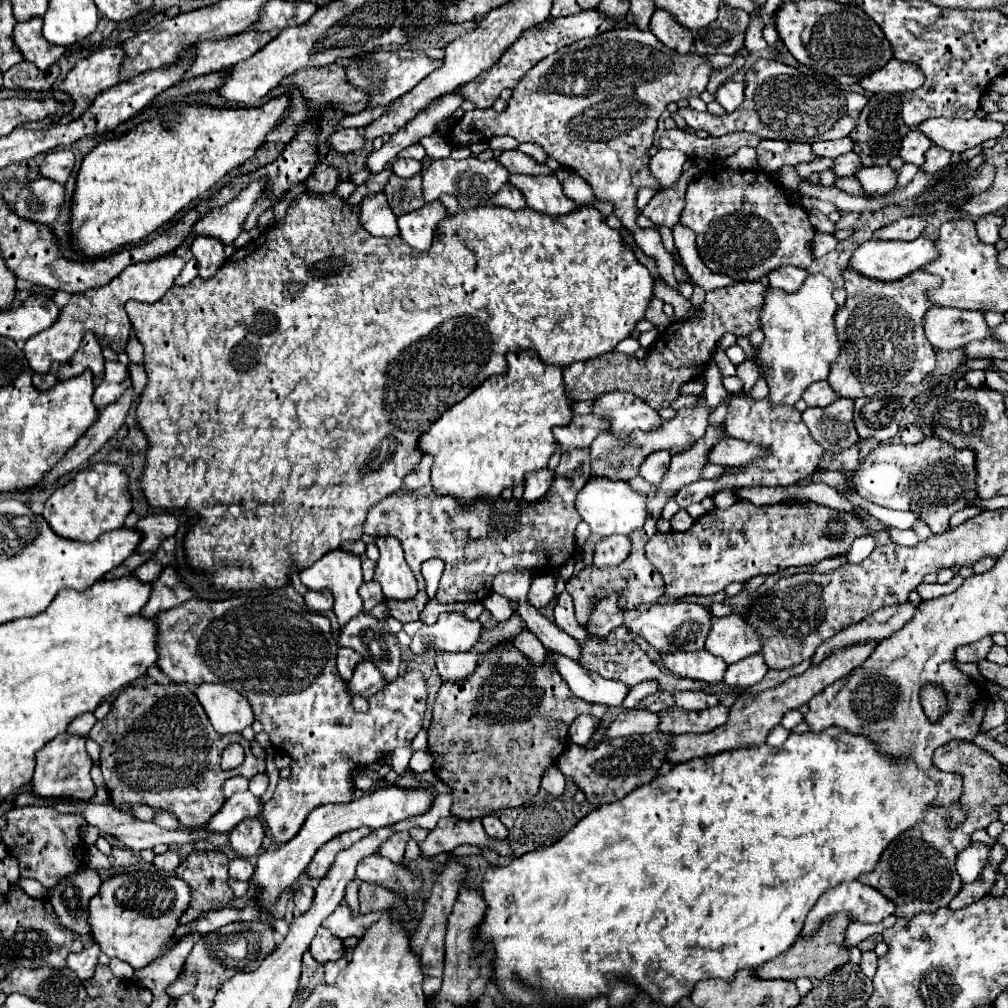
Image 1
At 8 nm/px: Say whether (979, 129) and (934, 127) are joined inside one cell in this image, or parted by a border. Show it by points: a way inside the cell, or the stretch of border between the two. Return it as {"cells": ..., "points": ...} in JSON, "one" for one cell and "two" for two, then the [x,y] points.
{"cells":"one","points":[[957,127]]}

